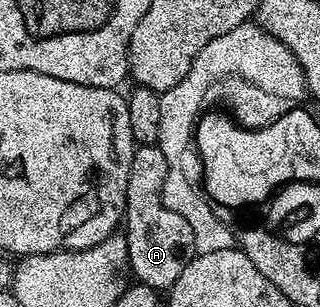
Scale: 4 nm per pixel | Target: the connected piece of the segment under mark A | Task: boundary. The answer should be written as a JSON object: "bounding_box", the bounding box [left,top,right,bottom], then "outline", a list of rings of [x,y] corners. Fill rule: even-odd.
{"bounding_box":[125,144,197,290],"outline":[[[140,144],[136,147],[133,162],[129,162],[129,186],[125,190],[127,268],[138,283],[156,290],[170,290],[173,282],[181,278],[181,270],[185,270],[185,266],[189,266],[191,259],[197,255],[189,222],[173,214],[173,210],[163,204],[168,174],[169,162],[165,162],[165,154],[161,154],[158,144]]]}

